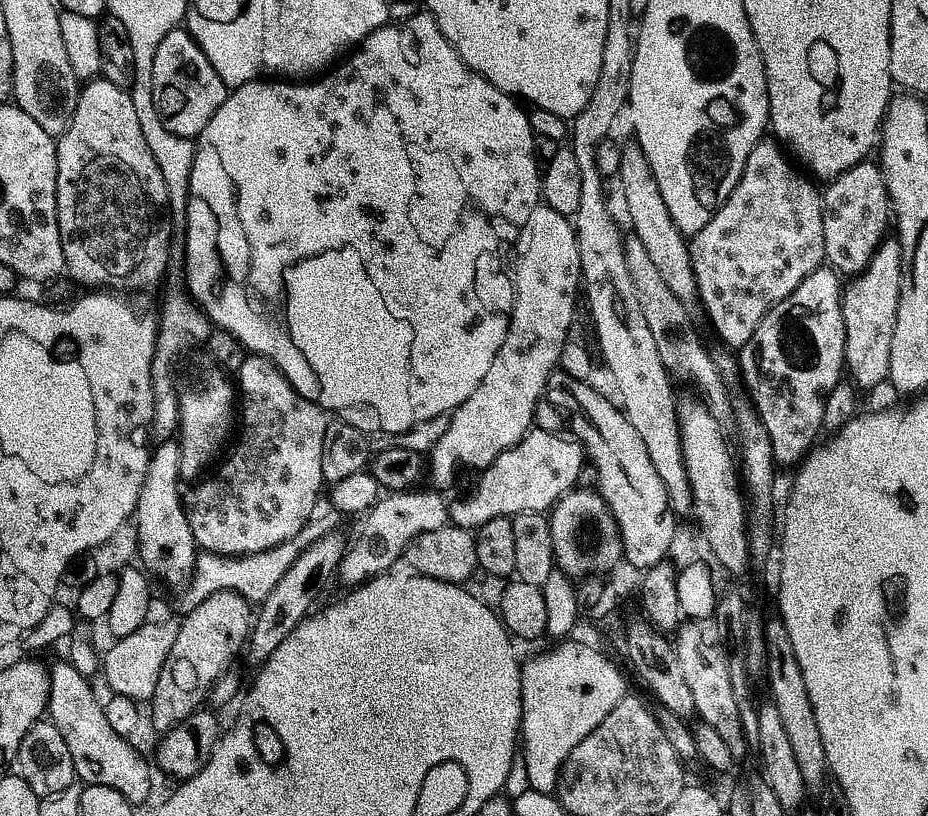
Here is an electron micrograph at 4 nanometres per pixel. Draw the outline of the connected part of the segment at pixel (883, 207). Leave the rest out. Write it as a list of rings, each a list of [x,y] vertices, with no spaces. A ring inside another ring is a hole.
[[[865,162],[854,166],[846,174],[842,174],[837,180],[831,181],[823,193],[824,202],[824,237],[826,238],[826,260],[841,277],[855,278],[865,272],[868,263],[884,243],[888,232],[888,215],[891,217],[894,212],[890,203],[888,187],[884,181],[884,173],[876,162]]]

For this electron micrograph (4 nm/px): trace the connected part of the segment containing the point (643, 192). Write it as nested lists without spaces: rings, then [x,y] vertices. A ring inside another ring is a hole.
[[[639,146],[624,148],[620,158],[618,183],[624,187],[624,200],[628,203],[628,216],[632,219],[631,231],[641,238],[643,246],[650,254],[651,261],[658,266],[666,285],[687,306],[695,305],[698,300],[696,271],[692,268],[692,249],[689,241],[678,230],[670,210],[666,208],[666,198],[654,178],[654,170]]]

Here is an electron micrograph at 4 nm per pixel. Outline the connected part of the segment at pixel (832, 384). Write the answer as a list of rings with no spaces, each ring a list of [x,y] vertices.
[[[760,324],[748,345],[739,353],[738,364],[742,369],[742,376],[744,372],[745,382],[748,383],[748,392],[752,395],[751,403],[768,431],[777,465],[799,465],[813,451],[817,443],[815,440],[821,438],[828,396],[842,381],[841,375],[835,374],[838,369],[836,356],[820,356],[820,360],[816,360],[816,368],[796,368],[796,364],[788,364],[788,356],[784,356],[784,351],[780,352],[780,336],[772,336],[772,324]]]

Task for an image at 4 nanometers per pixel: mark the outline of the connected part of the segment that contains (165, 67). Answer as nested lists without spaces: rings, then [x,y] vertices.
[[[182,28],[172,31],[162,40],[154,64],[153,92],[163,124],[168,132],[179,137],[197,139],[225,104],[230,90],[225,86],[205,52]]]

